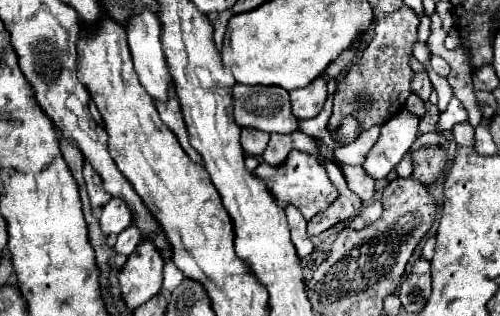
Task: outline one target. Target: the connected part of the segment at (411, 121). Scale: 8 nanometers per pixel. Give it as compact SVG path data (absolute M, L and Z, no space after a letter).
M407 109L397 111L383 127L377 143L371 147L367 161L363 163L365 171L373 179L383 179L387 173L403 159L411 149L413 141L419 135L419 117Z

